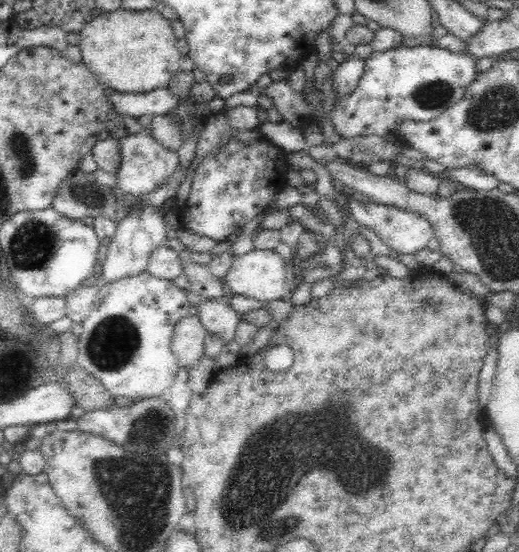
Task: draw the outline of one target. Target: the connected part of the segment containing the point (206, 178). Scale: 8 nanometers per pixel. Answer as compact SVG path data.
M231 137L225 146L214 150L194 170L190 194L178 211L180 226L216 241L224 241L269 206L275 192L287 186L289 170L286 152L264 137L244 145Z

